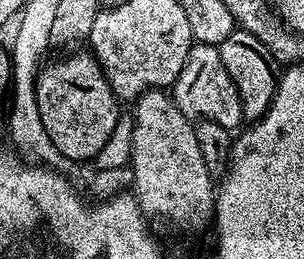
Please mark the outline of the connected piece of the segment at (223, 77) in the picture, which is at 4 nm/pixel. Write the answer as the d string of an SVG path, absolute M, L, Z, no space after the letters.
M194 43L193 48L187 54L187 62L183 66L179 78L173 84L171 95L181 113L194 122L210 120L219 122L219 126L224 128L237 130L242 127L245 120L239 90L235 86L231 74L227 74L215 44Z

